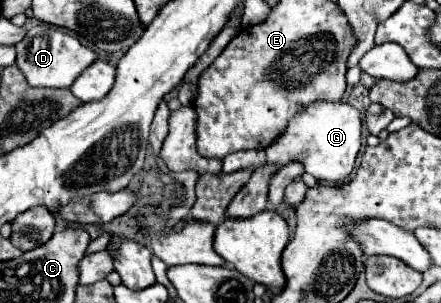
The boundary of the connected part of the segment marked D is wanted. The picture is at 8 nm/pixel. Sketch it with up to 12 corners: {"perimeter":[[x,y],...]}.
{"perimeter":[[55,27],[17,43],[33,87],[69,87],[97,55]]}

